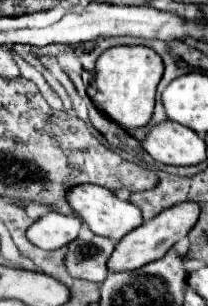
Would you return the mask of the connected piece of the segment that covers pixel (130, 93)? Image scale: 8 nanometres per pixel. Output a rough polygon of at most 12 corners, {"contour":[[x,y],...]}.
{"contour":[[111,47],[95,67],[97,107],[123,129],[153,115],[163,61]]}

